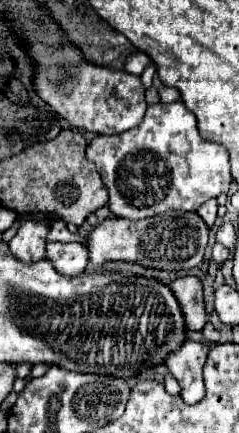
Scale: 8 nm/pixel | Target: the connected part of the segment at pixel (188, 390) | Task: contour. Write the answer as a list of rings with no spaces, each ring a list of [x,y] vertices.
[[[186,338],[180,348],[168,354],[164,360],[166,368],[176,374],[176,380],[180,382],[180,396],[186,398],[188,404],[196,404],[202,400],[204,394],[204,380],[202,380],[202,368],[208,358],[208,344],[196,342],[192,338]]]

